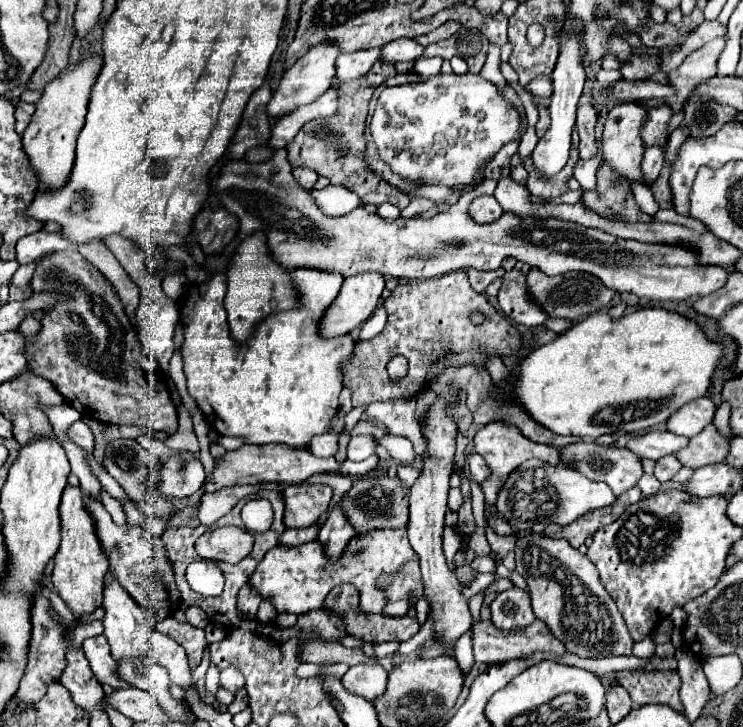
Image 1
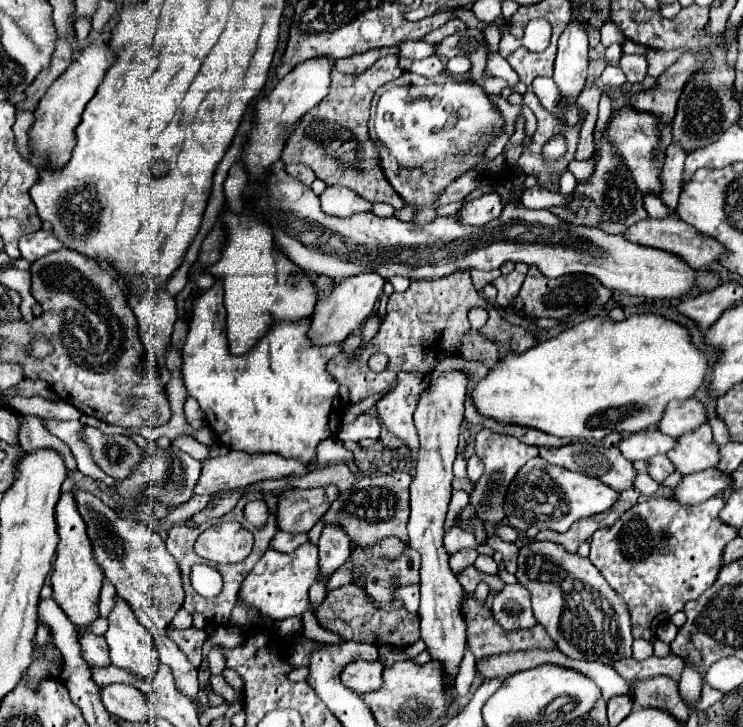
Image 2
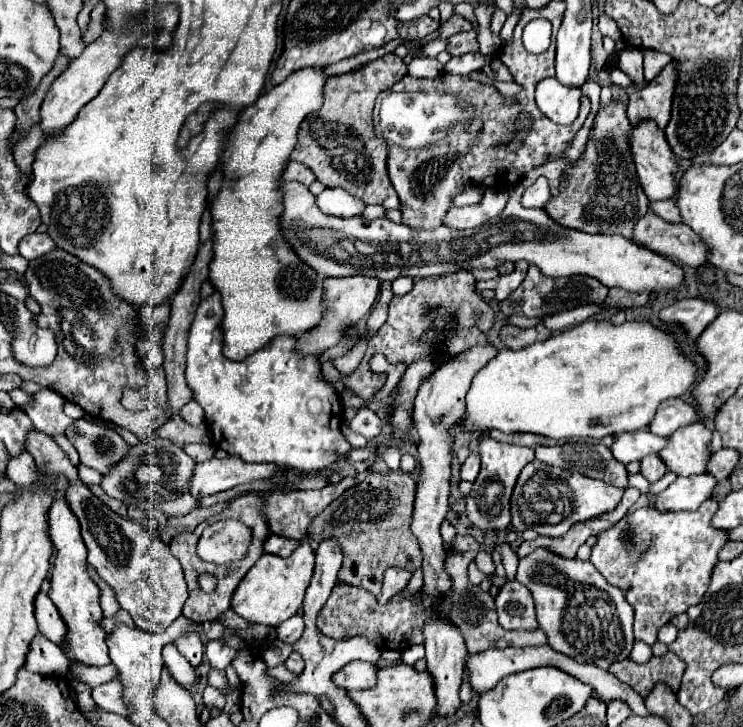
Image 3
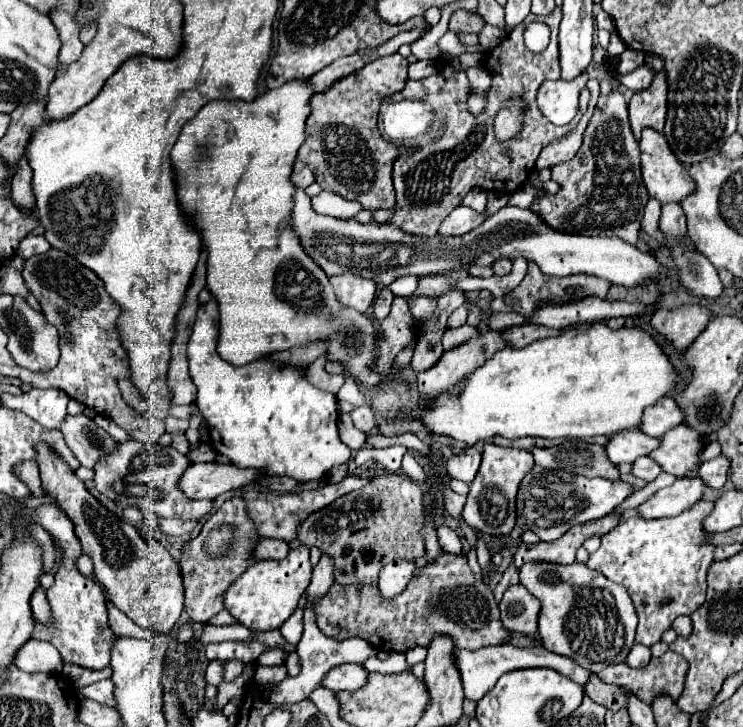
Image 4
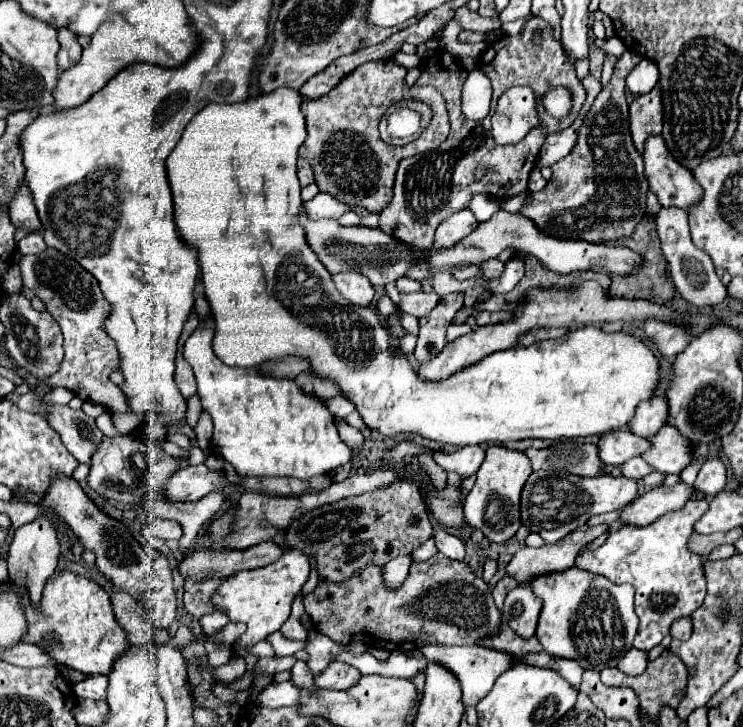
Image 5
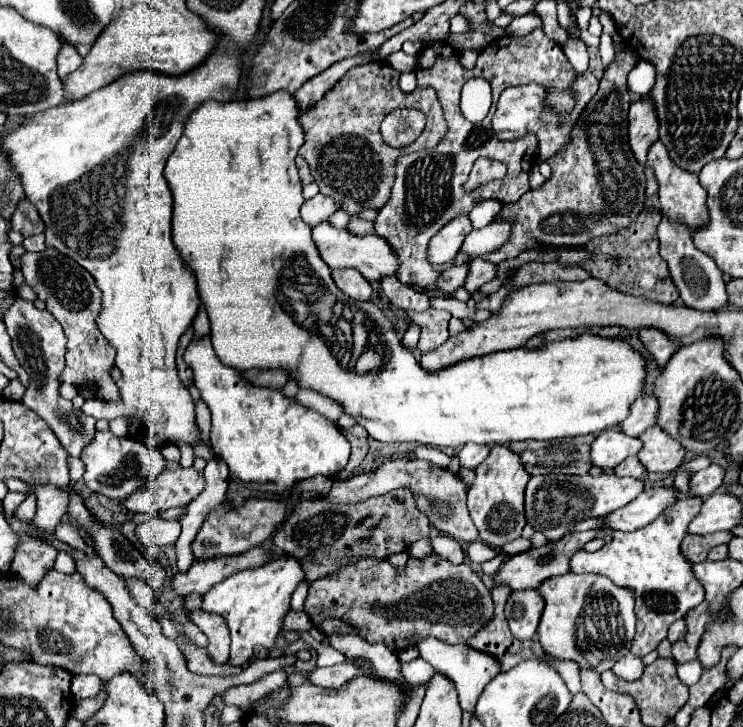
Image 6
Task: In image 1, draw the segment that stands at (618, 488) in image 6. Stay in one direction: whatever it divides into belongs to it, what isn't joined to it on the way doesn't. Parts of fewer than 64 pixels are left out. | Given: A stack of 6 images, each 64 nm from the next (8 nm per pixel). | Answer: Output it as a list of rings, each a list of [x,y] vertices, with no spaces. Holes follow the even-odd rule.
[[[526,460],[520,468],[512,470],[508,480],[498,492],[496,498],[496,514],[510,522],[516,530],[530,530],[534,524],[570,524],[576,518],[592,512],[596,508],[604,508],[616,500],[614,492],[604,482],[592,482],[584,474],[576,472],[574,468],[564,466],[550,466],[544,460]]]

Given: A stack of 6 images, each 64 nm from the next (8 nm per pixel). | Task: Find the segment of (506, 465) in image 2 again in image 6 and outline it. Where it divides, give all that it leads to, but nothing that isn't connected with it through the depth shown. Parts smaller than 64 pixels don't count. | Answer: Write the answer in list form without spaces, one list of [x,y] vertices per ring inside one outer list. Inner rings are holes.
[[[494,446],[488,458],[474,470],[476,480],[468,490],[468,512],[480,532],[480,540],[488,546],[504,546],[520,536],[524,520],[524,488],[530,474],[526,472],[520,456],[506,446]]]

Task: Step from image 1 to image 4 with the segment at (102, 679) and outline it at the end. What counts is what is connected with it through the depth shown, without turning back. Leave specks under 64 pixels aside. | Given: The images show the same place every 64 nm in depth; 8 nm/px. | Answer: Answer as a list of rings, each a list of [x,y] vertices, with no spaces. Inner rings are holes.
[[[42,504],[42,506],[34,508],[34,518],[40,520],[44,530],[50,532],[50,536],[54,538],[54,542],[58,546],[62,546],[64,554],[62,554],[62,562],[54,576],[56,580],[54,580],[52,588],[46,592],[52,614],[54,614],[56,630],[48,630],[42,624],[36,624],[32,638],[48,640],[50,644],[54,644],[66,662],[72,662],[72,664],[78,664],[84,668],[92,668],[92,670],[102,670],[110,664],[110,644],[114,640],[114,632],[108,628],[108,612],[106,612],[106,604],[104,604],[106,594],[98,582],[88,580],[76,568],[76,560],[84,552],[80,548],[80,542],[76,540],[76,532],[74,532],[68,516],[64,516],[64,512],[60,512],[60,508],[56,508],[56,504]]]

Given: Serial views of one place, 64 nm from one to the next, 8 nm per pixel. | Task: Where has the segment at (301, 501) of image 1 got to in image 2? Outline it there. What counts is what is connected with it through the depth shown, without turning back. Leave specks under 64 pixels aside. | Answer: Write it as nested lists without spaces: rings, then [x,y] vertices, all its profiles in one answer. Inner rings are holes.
[[[335,485],[288,488],[278,496],[278,526],[288,532],[308,532],[338,497]]]

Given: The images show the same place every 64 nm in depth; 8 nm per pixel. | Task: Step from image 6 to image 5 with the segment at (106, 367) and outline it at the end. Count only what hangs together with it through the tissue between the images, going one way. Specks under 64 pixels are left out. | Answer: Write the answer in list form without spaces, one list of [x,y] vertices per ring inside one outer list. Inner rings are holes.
[[[46,248],[34,256],[20,258],[22,280],[26,288],[30,288],[44,304],[52,318],[58,322],[64,334],[64,360],[58,372],[48,376],[44,384],[56,388],[68,388],[78,398],[100,404],[112,414],[126,414],[130,412],[124,392],[110,382],[110,374],[120,370],[118,348],[112,338],[104,332],[104,320],[108,318],[110,304],[104,298],[98,280],[84,270],[76,260],[64,256],[54,248]]]

